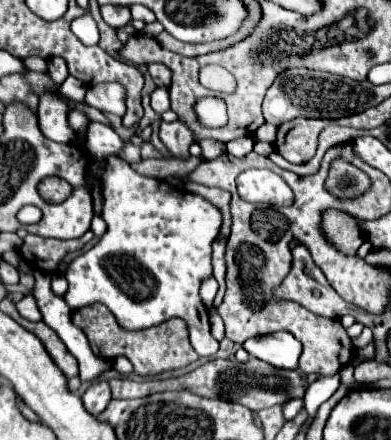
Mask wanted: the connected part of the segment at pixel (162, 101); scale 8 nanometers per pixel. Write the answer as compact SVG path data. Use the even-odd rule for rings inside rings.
M157 87L150 96L150 105L159 114L169 110L170 97L168 90Z

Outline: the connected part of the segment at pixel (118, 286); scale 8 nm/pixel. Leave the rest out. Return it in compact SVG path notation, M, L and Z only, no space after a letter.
M112 156L112 158L108 158L108 164L110 164L110 166L108 166L106 174L102 176L102 182L104 182L104 210L102 210L102 218L104 218L104 222L108 224L108 230L106 230L106 234L98 240L98 244L96 244L92 250L84 252L82 256L78 256L76 260L70 262L70 266L68 266L68 270L66 270L66 280L68 280L68 292L66 292L66 296L64 296L66 304L68 304L72 310L80 310L80 308L84 308L84 306L90 306L90 304L100 302L100 304L108 306L108 310L118 318L118 324L120 324L122 328L128 328L128 330L144 330L144 328L150 328L150 326L158 326L160 322L166 322L166 320L170 320L170 318L182 318L182 320L186 322L188 330L190 330L190 342L192 342L194 350L196 350L200 356L212 356L212 354L216 354L216 352L218 352L218 340L210 334L208 308L202 304L198 290L200 290L202 280L206 280L206 278L212 276L212 242L214 242L214 238L216 238L218 232L220 232L222 214L218 212L218 208L214 208L212 204L208 204L208 200L204 200L202 196L196 196L196 194L184 192L184 190L180 190L180 188L174 188L174 186L170 186L166 180L146 178L146 176L138 174L138 172L132 170L130 164L124 162L122 158Z

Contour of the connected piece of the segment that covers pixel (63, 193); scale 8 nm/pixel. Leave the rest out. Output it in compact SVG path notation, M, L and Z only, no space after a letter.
M46 178L38 186L44 200L52 203L60 203L66 200L70 194L70 184L60 178Z

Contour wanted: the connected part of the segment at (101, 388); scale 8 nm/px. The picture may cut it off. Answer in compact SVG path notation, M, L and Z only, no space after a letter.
M106 380L92 382L88 386L88 390L82 394L82 402L84 402L84 408L92 416L98 416L110 402L110 386L108 386L108 382Z

